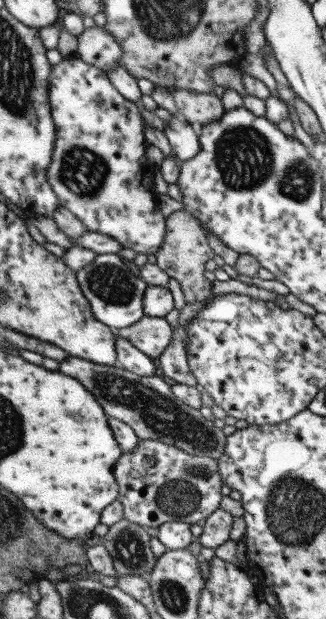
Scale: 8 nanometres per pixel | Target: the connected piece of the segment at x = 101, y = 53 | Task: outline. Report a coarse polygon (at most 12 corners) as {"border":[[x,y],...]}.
{"border":[[95,25],[76,35],[75,56],[105,73],[119,45]]}

